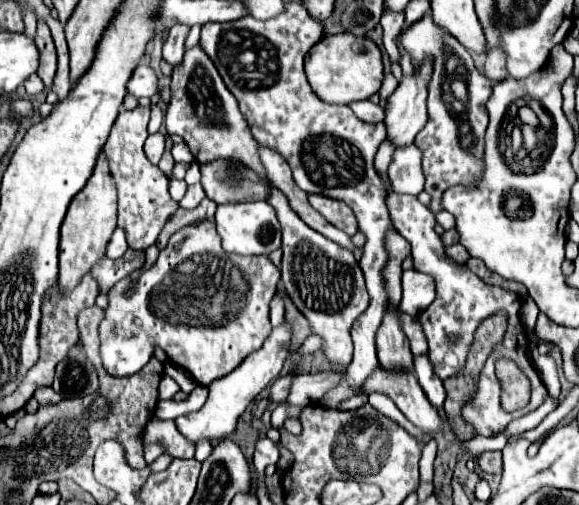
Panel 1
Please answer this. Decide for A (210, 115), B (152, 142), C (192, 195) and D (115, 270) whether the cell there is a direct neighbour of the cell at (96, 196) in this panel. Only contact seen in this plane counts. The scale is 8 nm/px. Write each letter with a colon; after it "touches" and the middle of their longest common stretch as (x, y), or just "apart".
A: apart
B: apart
C: apart
D: touches (96, 263)

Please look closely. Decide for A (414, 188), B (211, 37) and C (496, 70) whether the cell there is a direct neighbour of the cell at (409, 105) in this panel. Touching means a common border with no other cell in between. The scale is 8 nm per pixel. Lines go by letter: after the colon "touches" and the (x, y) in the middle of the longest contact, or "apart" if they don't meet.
A: touches (405, 146)
B: touches (385, 129)
C: apart

